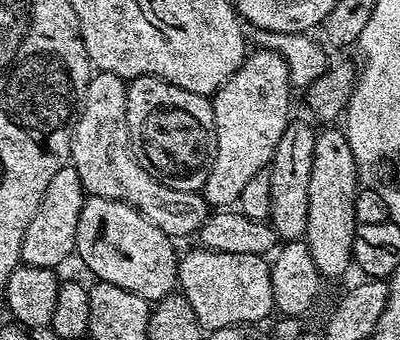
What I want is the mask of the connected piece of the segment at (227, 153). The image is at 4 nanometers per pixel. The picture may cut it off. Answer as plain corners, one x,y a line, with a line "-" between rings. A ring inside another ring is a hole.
255,48
252,54
250,51
237,68
237,72
233,72
231,79
221,89
215,91
211,98
215,121
215,159
201,191
208,207
234,207
238,203
241,191
249,185
249,179
257,176
257,172
270,167
271,158
277,152
277,144
281,144
281,136
285,132
287,123
293,118
291,93
293,87
288,78
285,60
280,54
262,48

